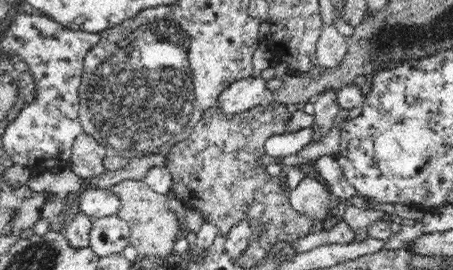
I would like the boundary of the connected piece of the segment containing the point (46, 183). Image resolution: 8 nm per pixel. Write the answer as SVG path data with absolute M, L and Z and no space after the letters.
M65 166L55 171L45 171L31 175L27 185L33 193L51 192L51 194L67 197L71 193L87 189L87 181L75 174L70 166Z

